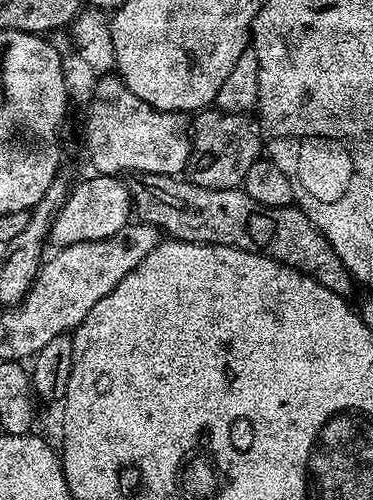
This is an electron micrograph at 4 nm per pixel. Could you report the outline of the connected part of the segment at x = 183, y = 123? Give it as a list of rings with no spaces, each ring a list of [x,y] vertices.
[[[103,75],[98,81],[95,102],[87,113],[87,153],[91,156],[92,167],[95,168],[92,170],[99,175],[182,174],[188,168],[191,155],[192,122],[182,113],[157,111],[149,107],[149,103],[138,101],[118,76]]]

